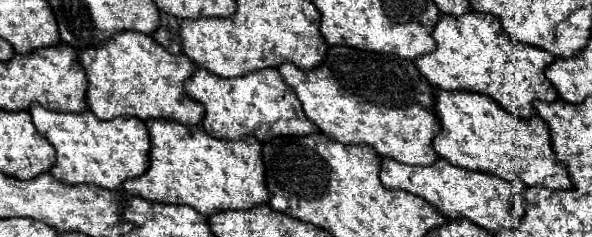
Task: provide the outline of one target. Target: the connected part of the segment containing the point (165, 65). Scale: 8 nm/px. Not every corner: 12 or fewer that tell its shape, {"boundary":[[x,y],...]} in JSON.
{"boundary":[[148,34],[80,50],[88,106],[200,126],[196,70]]}

